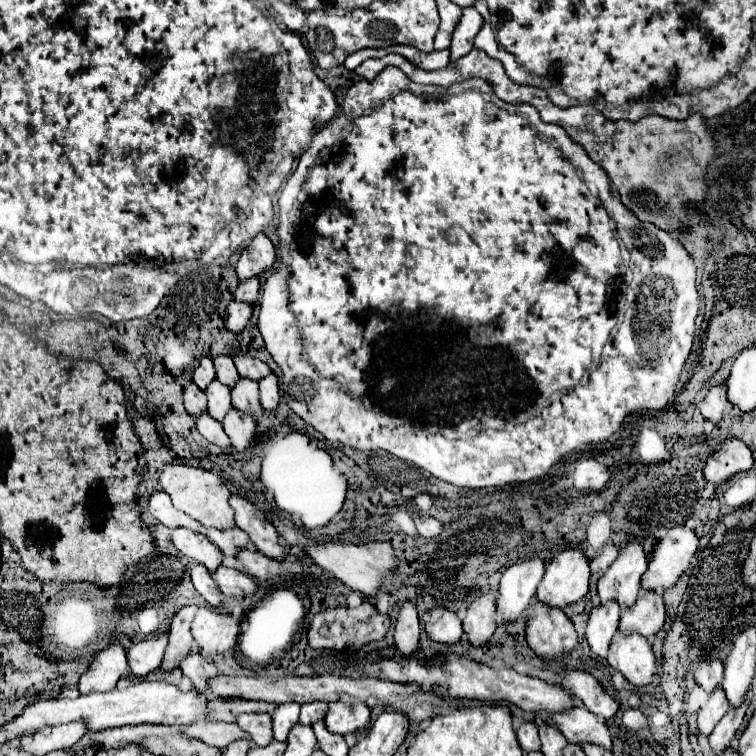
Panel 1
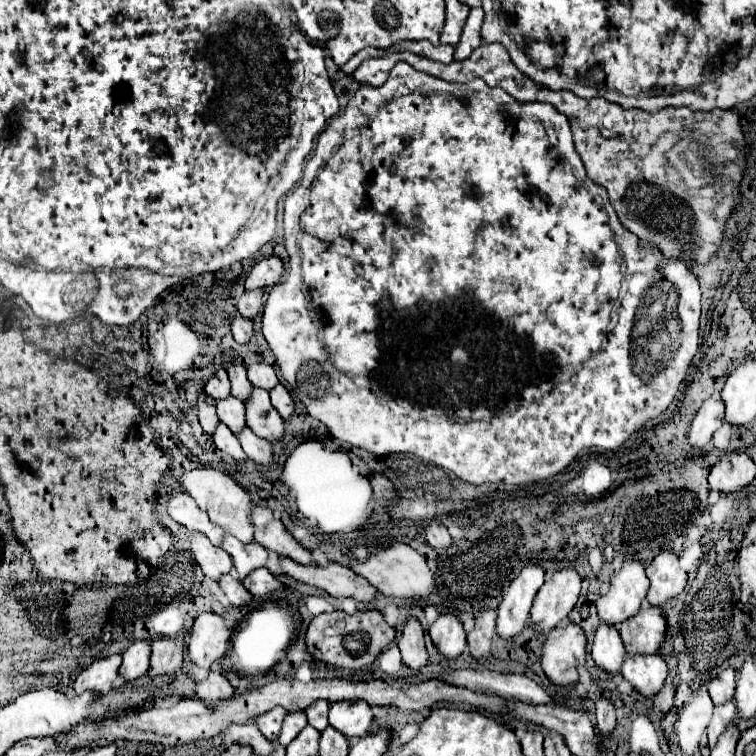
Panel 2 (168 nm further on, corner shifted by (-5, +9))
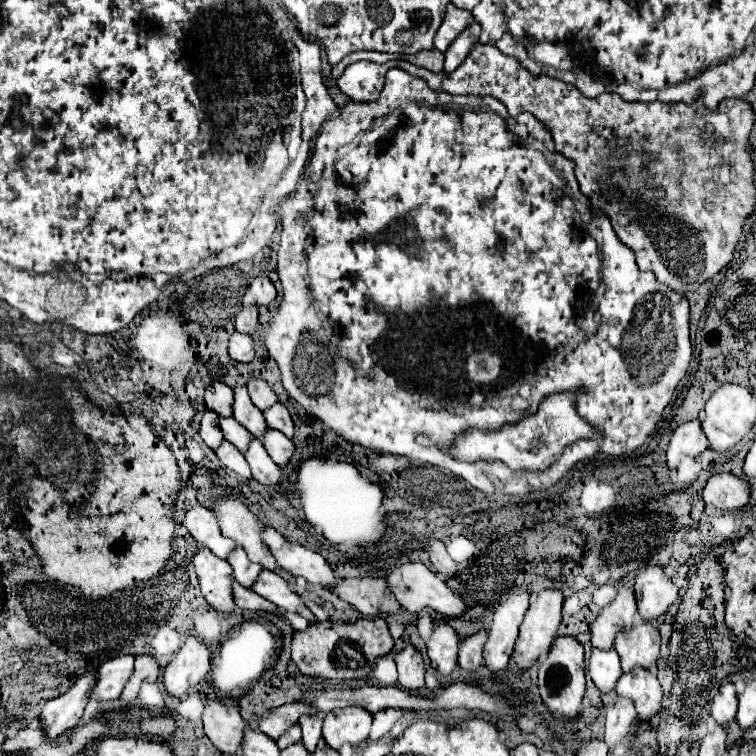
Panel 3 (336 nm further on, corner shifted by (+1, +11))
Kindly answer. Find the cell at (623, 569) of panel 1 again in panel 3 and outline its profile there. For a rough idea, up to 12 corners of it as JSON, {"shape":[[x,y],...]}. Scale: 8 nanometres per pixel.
{"shape":[[619,585],[615,599],[591,623],[591,643],[613,647],[619,631],[635,623],[633,585]]}

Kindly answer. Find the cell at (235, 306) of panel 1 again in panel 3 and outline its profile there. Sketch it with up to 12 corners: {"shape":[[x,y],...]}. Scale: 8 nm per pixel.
{"shape":[[233,331],[229,339],[231,359],[251,361],[251,335]]}

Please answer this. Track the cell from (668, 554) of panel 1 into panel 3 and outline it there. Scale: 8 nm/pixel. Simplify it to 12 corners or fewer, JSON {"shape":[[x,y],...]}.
{"shape":[[663,567],[635,579],[639,615],[659,619],[679,597]]}

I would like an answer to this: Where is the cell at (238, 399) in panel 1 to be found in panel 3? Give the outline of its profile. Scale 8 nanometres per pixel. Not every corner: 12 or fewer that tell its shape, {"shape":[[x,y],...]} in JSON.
{"shape":[[267,427],[263,441],[277,465],[289,463],[295,451],[291,439]]}

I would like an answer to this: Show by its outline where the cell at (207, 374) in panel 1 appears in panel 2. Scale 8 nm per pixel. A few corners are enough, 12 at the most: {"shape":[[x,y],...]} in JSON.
{"shape":[[221,369],[205,385],[205,393],[213,399],[231,395],[229,377]]}

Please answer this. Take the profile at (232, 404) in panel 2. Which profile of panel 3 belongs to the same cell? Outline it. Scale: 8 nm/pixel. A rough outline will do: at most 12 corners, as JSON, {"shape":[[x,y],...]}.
{"shape":[[219,417],[223,437],[245,453],[251,433],[235,417]]}

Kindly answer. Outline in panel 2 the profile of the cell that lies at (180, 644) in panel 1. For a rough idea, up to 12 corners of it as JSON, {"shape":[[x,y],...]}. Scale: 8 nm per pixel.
{"shape":[[185,639],[151,643],[149,677],[175,675],[183,665]]}

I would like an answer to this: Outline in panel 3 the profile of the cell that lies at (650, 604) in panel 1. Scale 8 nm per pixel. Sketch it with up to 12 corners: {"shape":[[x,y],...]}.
{"shape":[[637,621],[613,643],[623,671],[653,667],[659,629]]}

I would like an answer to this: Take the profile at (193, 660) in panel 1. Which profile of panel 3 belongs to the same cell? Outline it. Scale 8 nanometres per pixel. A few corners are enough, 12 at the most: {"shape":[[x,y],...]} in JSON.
{"shape":[[223,699],[205,701],[207,737],[223,753],[239,753],[243,719]]}

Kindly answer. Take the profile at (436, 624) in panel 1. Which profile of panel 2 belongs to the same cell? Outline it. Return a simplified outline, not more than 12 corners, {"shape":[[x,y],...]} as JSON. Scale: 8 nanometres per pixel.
{"shape":[[441,615],[429,635],[439,653],[457,659],[467,649],[463,625]]}

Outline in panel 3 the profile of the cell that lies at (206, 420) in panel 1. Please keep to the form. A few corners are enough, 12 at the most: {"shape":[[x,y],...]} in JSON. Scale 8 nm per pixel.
{"shape":[[229,441],[215,453],[227,469],[251,479],[243,453]]}

